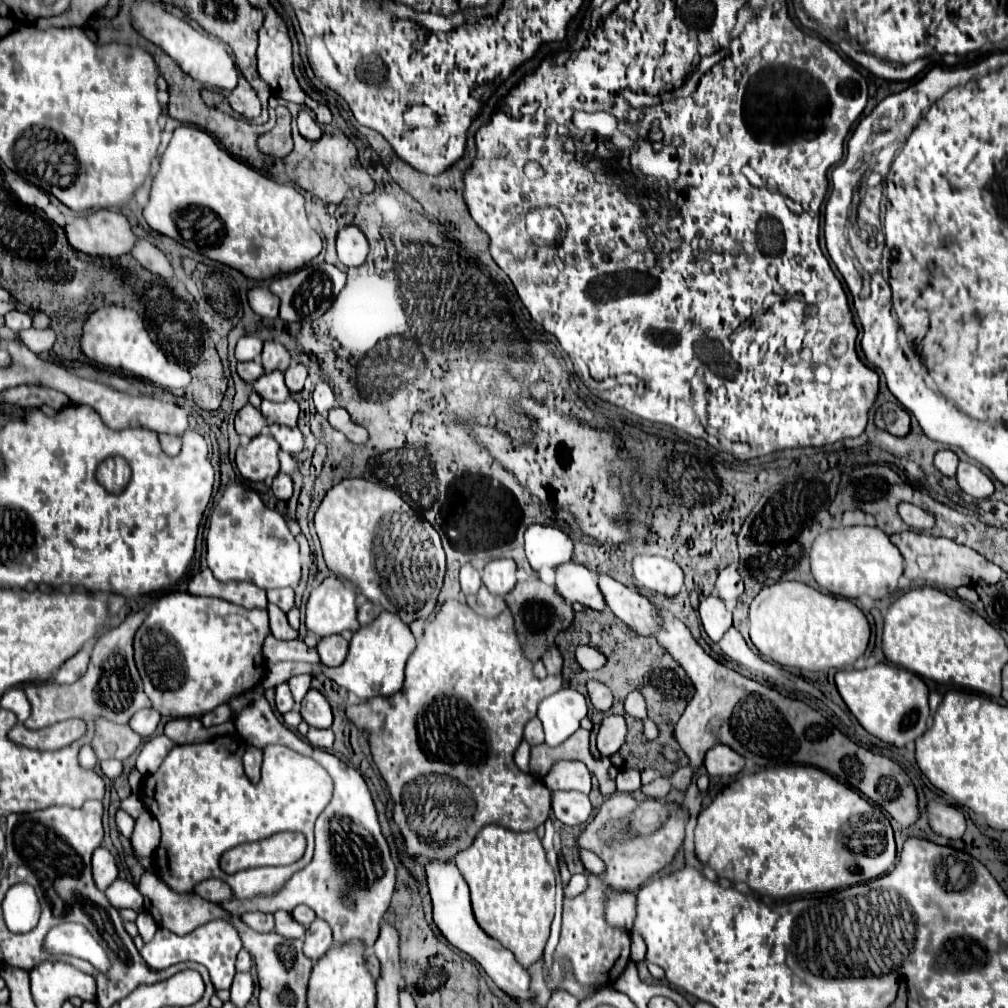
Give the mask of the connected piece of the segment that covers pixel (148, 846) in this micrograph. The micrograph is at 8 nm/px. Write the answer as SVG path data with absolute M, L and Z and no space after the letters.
M142 812L136 818L136 826L134 826L130 842L132 842L132 850L138 858L152 856L160 844L158 820L154 816L150 816L148 812Z

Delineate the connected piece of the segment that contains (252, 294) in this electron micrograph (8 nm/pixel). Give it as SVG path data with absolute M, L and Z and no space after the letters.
M258 286L252 288L248 292L248 302L252 306L252 310L262 316L262 318L278 318L278 308L280 308L280 300L278 296L274 296L266 286Z

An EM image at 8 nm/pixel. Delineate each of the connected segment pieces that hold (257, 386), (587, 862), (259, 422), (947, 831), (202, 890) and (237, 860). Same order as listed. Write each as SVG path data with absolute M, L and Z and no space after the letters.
M268 372L260 376L254 382L254 392L258 392L260 398L272 400L272 402L282 402L290 396L286 384L284 384L284 374L282 372Z
M580 850L580 862L590 874L600 874L604 872L604 862L590 850Z
M246 404L238 414L236 414L236 432L240 436L248 436L248 438L256 438L264 426L268 426L266 418L262 416L260 410L256 410L252 404Z
M928 802L926 812L928 812L930 828L936 834L942 834L946 838L960 838L964 834L966 820L960 810L940 804L940 802Z
M206 880L206 882L200 882L196 886L196 894L202 896L204 900L208 902L214 902L214 904L220 904L222 900L230 900L232 898L232 888L222 882L222 880Z
M280 832L260 840L242 844L238 848L228 850L222 860L222 870L244 870L252 866L280 866L280 864L292 864L306 849L306 839L296 832Z

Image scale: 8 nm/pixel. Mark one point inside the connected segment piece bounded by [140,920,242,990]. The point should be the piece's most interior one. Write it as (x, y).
(215, 944)

